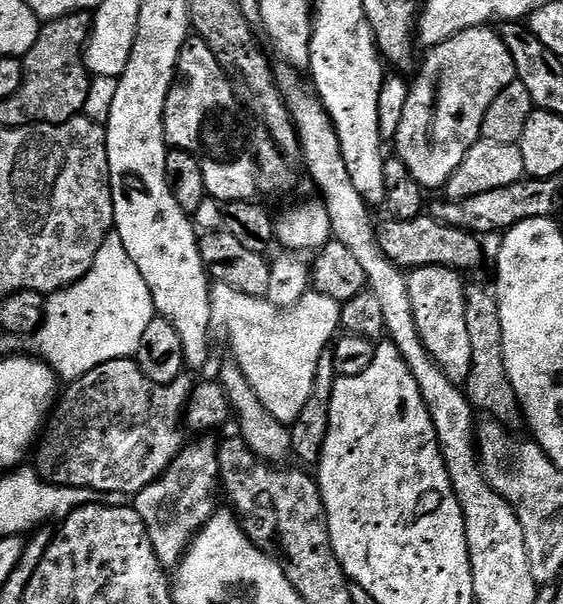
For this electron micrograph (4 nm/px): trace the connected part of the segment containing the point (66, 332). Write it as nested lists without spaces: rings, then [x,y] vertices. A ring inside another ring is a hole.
[[[107,246],[94,269],[81,281],[49,296],[46,318],[32,335],[39,351],[35,352],[43,360],[85,373],[108,361],[137,356],[141,347],[143,350],[156,318],[156,291],[139,260],[127,251]]]

